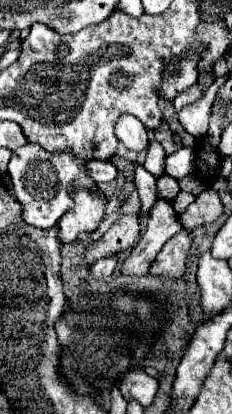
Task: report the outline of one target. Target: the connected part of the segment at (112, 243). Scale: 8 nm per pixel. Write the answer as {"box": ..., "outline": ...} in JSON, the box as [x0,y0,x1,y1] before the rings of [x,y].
{"box":[85,215,141,265],"outline":[[[123,215],[121,219],[117,219],[111,229],[101,237],[101,241],[91,243],[85,251],[85,259],[89,265],[93,265],[95,261],[99,261],[101,257],[109,257],[113,253],[119,251],[127,251],[129,247],[133,247],[139,239],[141,233],[141,225],[139,225],[139,217],[133,215]]]}

